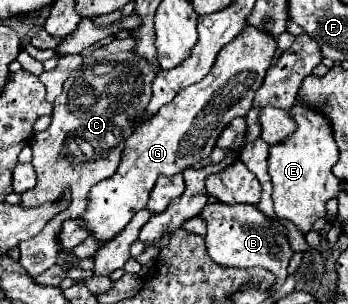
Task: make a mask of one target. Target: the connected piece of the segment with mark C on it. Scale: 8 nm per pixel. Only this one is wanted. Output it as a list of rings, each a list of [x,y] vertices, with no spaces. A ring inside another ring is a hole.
[[[103,49],[93,51],[93,55],[83,59],[83,65],[75,69],[65,85],[63,93],[53,103],[53,121],[49,129],[33,137],[33,167],[37,171],[37,185],[21,193],[21,207],[39,207],[41,203],[53,203],[69,191],[71,201],[61,215],[53,217],[33,239],[19,243],[19,263],[29,271],[29,275],[41,275],[53,267],[63,253],[59,247],[57,233],[61,233],[61,223],[81,217],[87,211],[89,191],[101,179],[115,175],[125,141],[133,131],[129,131],[129,119],[139,117],[149,99],[151,83],[159,69],[149,67],[141,55],[133,51],[127,53],[107,53]],[[67,145],[81,145],[81,159],[77,159]]]

